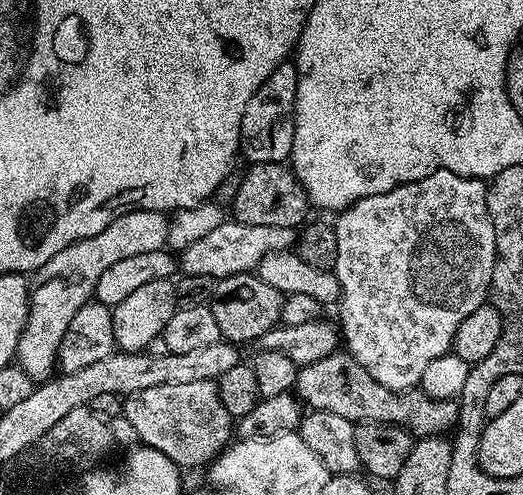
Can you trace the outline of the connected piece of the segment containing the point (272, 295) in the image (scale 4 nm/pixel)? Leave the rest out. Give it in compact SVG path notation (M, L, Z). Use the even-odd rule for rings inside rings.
M256 273L236 274L216 279L213 295L207 303L215 324L219 324L222 339L234 344L256 343L262 336L281 322L281 309L285 298L271 284L257 277Z

